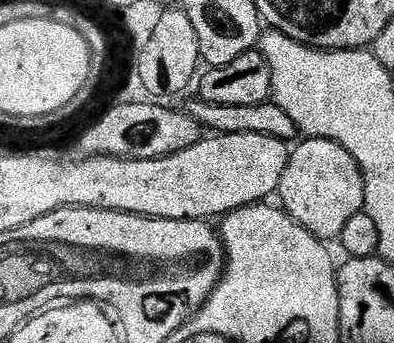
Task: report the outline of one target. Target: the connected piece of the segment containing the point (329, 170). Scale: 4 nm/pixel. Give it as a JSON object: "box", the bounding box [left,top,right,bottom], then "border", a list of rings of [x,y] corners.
{"box":[277,138,365,242],"border":[[[307,138],[302,142],[304,144],[296,143],[291,148],[291,157],[285,166],[285,174],[281,174],[281,186],[277,193],[278,203],[283,211],[289,213],[301,226],[305,226],[309,234],[313,234],[324,242],[338,241],[341,230],[345,230],[345,225],[353,218],[353,214],[364,211],[365,182],[363,175],[353,154],[349,154],[345,146],[337,146],[337,142],[314,138]]]}

